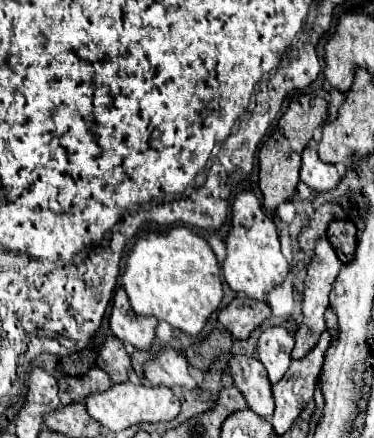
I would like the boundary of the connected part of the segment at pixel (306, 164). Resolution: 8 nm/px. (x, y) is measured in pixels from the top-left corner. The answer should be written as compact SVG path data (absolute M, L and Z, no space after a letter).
M305 147L301 153L301 181L307 183L315 191L329 191L339 185L341 175L337 173L335 165L325 163L319 159L317 151L311 147Z

